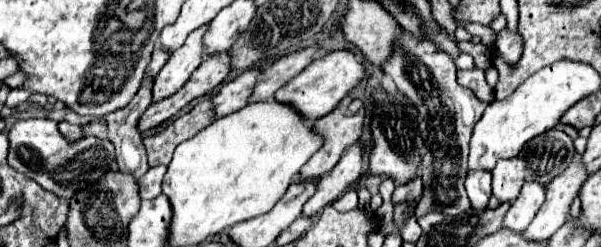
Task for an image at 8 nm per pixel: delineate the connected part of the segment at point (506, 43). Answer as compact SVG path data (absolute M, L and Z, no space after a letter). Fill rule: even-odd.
M503 28L501 32L497 32L495 46L501 52L503 60L509 62L509 64L515 64L521 58L521 54L523 54L523 40L521 40L521 36L511 32L509 28Z

